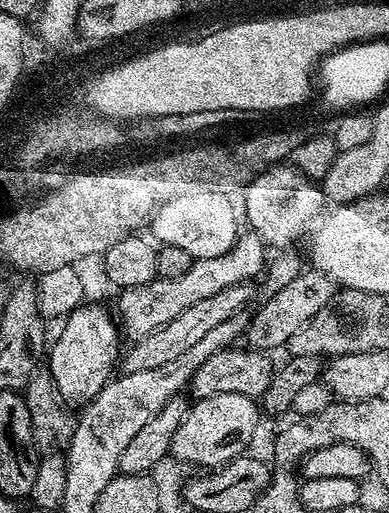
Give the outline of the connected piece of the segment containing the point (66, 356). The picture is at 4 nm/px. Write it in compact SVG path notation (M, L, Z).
M83 302L69 316L66 316L63 323L60 325L61 333L57 336L57 341L52 341L51 347L47 352L47 372L52 376L55 386L59 390L59 394L63 397L66 405L84 406L90 400L103 390L103 386L108 384L111 377L114 375L115 369L119 364L119 352L117 356L117 347L123 341L122 333L119 331L119 324L116 319L101 304L89 304Z

